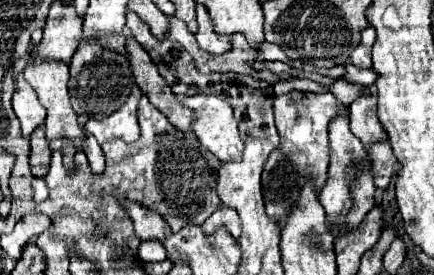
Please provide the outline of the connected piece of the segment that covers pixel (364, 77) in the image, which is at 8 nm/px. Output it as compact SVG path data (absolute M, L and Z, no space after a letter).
M347 64L347 74L345 74L343 80L355 82L355 84L361 84L361 86L369 86L377 80L377 74L373 70L363 70L363 68L357 68L353 64Z

